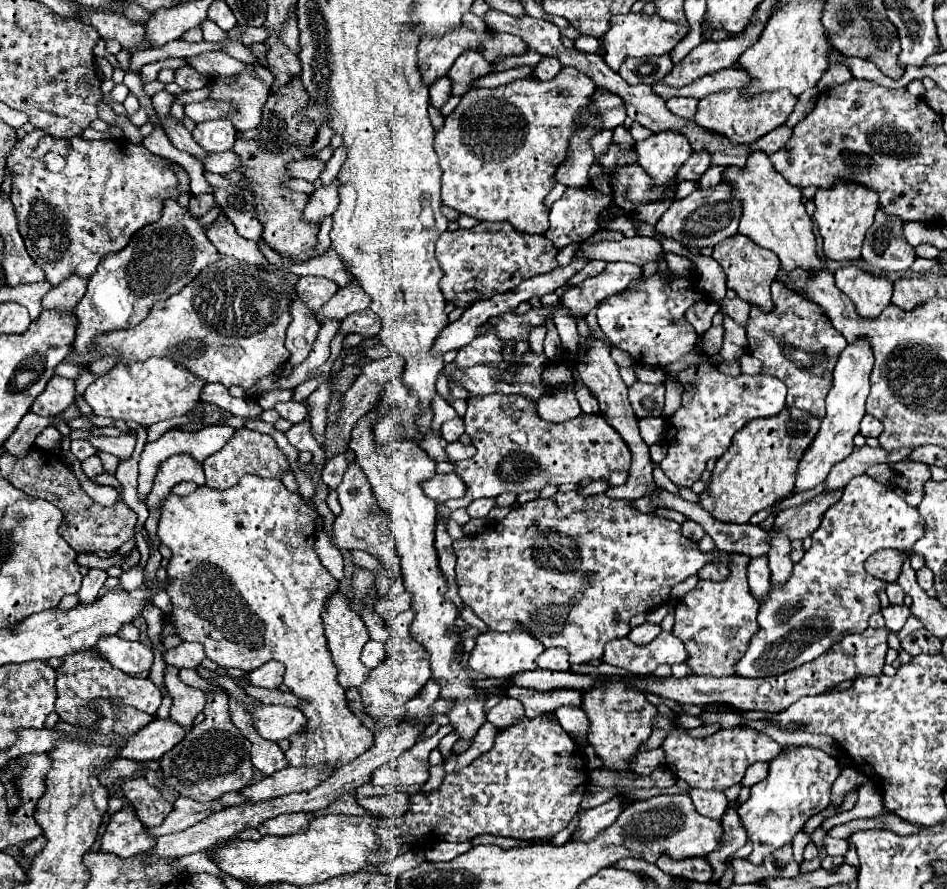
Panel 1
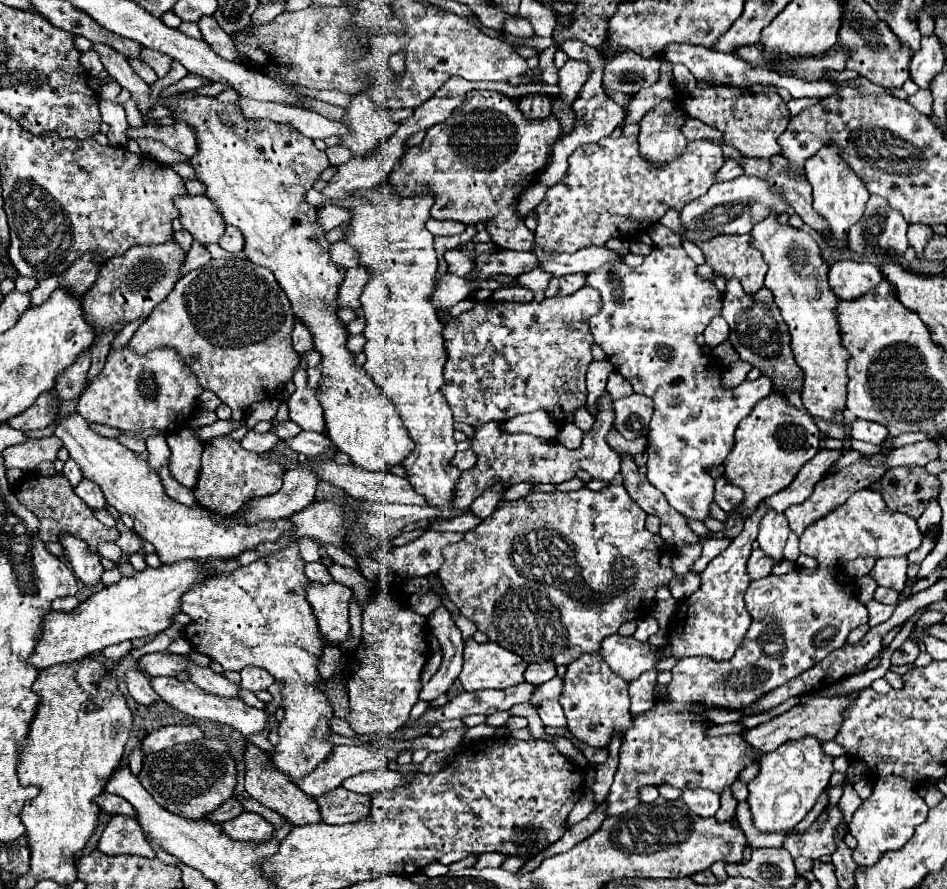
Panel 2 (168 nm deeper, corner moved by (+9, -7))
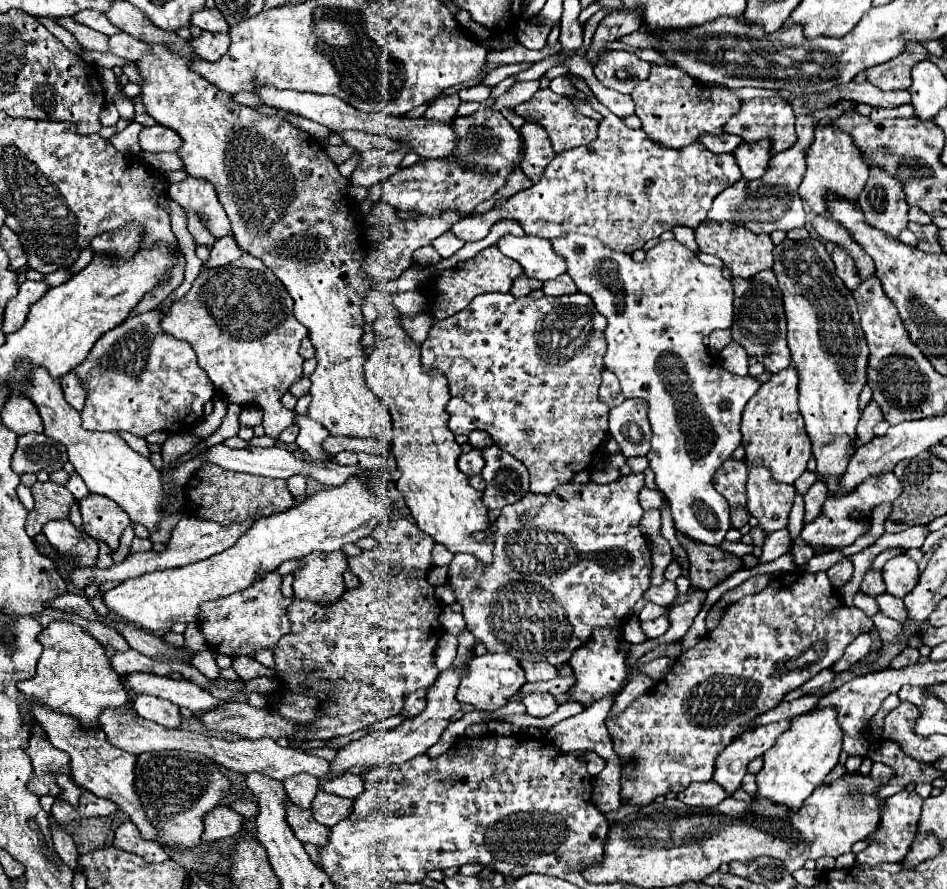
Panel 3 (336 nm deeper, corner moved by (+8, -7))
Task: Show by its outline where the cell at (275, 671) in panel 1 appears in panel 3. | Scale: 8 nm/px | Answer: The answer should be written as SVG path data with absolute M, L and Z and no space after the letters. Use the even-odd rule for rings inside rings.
M238 656L232 660L232 668L236 670L238 678L248 682L252 678L258 678L258 676L272 676L272 670L258 664L252 656Z

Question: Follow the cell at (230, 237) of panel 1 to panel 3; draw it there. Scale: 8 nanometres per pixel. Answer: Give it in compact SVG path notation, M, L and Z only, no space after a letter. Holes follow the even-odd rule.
M188 176L182 182L170 184L168 196L176 200L182 208L192 208L198 216L206 218L206 228L214 238L230 234L230 220L218 202L214 186L208 180Z

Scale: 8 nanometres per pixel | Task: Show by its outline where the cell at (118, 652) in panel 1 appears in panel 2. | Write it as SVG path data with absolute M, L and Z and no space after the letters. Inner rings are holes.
M127 668L125 670L125 682L127 682L129 694L137 700L137 704L149 706L149 704L159 700L159 696L155 696L149 680L145 678L145 674L139 668Z

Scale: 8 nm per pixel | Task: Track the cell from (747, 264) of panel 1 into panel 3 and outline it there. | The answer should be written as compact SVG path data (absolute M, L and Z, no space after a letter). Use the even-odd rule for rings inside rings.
M706 220L696 228L696 242L700 246L700 252L708 252L714 254L718 258L722 258L724 266L732 270L734 276L740 278L752 278L754 274L772 268L774 258L772 258L772 250L774 250L774 242L770 240L768 234L754 234L748 228L744 228L744 224L734 224L730 220Z

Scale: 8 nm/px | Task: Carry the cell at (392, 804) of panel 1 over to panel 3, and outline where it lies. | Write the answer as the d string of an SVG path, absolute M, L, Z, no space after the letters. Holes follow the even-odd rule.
M318 792L316 798L312 800L312 816L316 822L332 828L334 824L338 824L340 820L348 818L348 814L352 812L352 800L348 798L340 798L328 792Z

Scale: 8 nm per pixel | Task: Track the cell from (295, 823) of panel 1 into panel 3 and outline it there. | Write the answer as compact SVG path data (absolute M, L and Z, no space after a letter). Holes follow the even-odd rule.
M216 806L212 812L208 812L208 816L204 816L202 844L232 838L240 834L242 826L244 826L244 818L238 812L234 812L228 806Z

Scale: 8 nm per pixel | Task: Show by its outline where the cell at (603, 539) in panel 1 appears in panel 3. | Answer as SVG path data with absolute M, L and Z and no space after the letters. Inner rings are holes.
M630 474L622 476L616 482L610 484L564 484L556 488L552 494L532 494L528 492L518 504L512 504L508 508L502 508L502 514L492 522L496 526L496 532L492 534L496 546L494 546L494 562L484 570L484 566L470 554L456 554L450 562L448 572L448 584L452 586L456 594L456 602L462 604L462 616L466 620L468 630L480 640L488 652L504 652L518 660L546 660L554 664L556 668L570 660L572 652L580 648L584 642L590 640L594 628L602 626L622 626L624 618L628 616L630 608L642 598L642 592L650 586L650 572L652 572L652 560L650 560L650 548L646 538L642 536L638 522L644 514L644 510L638 504L638 492L644 488L644 474Z

